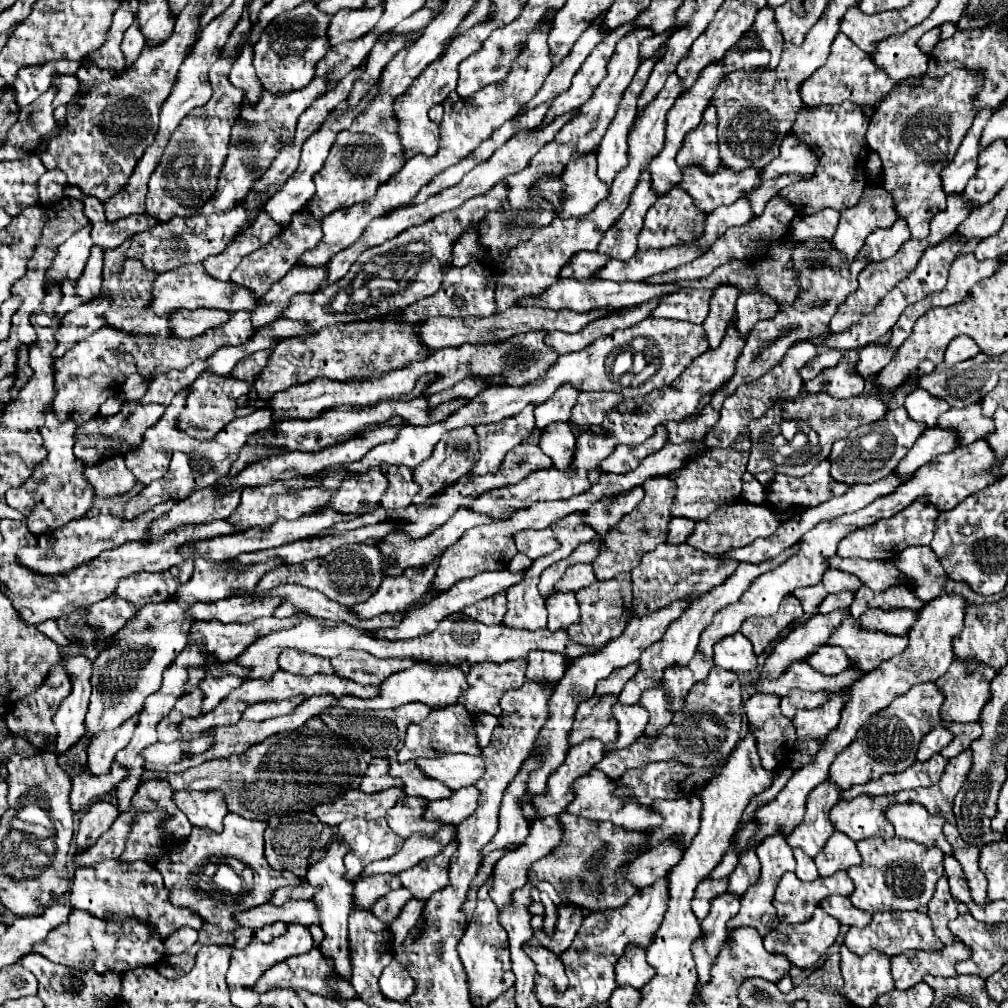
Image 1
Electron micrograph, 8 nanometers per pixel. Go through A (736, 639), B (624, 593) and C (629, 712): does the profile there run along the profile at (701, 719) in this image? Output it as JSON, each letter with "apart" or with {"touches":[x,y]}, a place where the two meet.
{"A":{"touches":[725,669]},"B":"apart","C":{"touches":[626,747]}}

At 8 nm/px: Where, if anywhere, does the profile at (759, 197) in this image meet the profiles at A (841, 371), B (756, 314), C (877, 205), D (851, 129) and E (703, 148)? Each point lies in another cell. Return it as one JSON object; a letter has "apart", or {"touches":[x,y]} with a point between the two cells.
{"A":"apart","B":"apart","C":"apart","D":{"touches":[789,184]},"E":"apart"}

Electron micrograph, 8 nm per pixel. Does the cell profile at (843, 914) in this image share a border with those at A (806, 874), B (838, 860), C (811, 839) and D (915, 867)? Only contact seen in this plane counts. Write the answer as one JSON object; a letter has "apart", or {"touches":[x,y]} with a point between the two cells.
{"A":"apart","B":"apart","C":"apart","D":{"touches":[859,908]}}

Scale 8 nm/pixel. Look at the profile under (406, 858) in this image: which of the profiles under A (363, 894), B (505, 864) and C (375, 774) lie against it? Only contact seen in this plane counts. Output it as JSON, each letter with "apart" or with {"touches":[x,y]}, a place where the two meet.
{"A":{"touches":[379,874]},"B":"apart","C":"apart"}

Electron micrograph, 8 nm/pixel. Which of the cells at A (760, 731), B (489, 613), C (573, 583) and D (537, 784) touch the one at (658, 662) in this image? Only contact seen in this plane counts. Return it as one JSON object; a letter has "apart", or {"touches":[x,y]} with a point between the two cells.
{"A":"apart","B":"apart","C":"apart","D":{"touches":[664,631]}}

